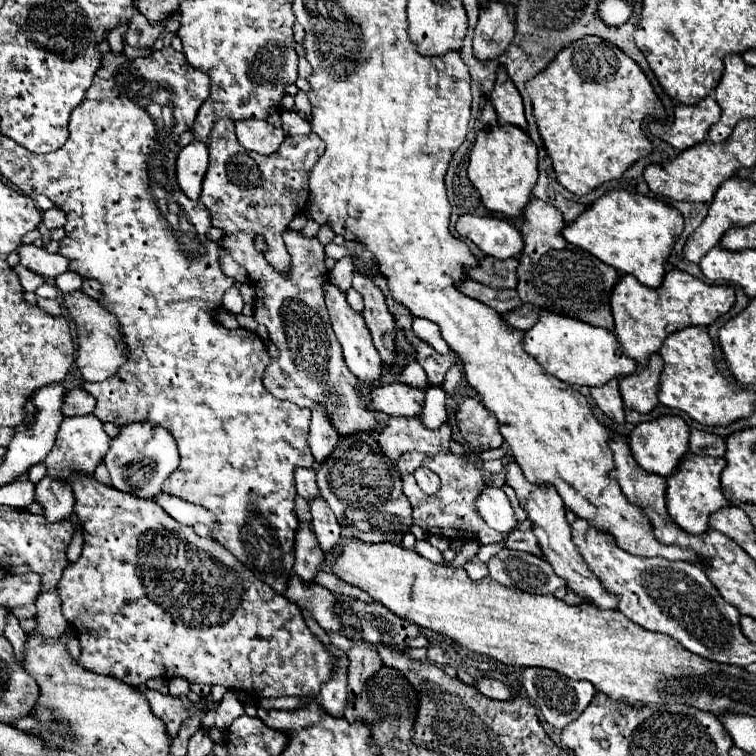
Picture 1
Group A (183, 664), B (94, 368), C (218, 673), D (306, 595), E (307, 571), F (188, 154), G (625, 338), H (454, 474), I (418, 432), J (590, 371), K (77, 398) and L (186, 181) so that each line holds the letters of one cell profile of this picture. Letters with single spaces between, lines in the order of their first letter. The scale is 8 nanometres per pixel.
A C
B
D
E
F L
G
H
I
J
K

